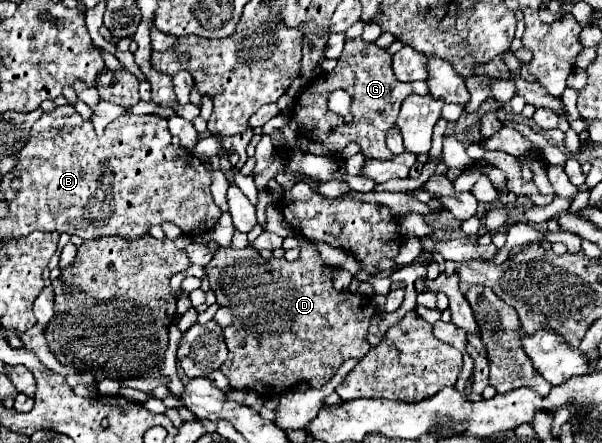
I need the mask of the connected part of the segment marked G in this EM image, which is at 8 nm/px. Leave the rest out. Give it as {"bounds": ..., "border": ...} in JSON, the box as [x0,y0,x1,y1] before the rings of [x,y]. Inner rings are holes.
{"bounds":[270,38,412,190],"border":[[[346,38],[344,52],[338,58],[338,66],[332,72],[320,74],[318,78],[314,78],[312,88],[302,90],[302,94],[296,98],[288,128],[280,128],[270,134],[276,150],[282,154],[280,156],[282,164],[280,164],[280,172],[276,174],[276,182],[284,190],[290,190],[296,182],[304,180],[304,174],[298,174],[298,172],[286,174],[286,166],[290,162],[288,156],[292,152],[308,152],[308,154],[336,158],[344,150],[346,144],[356,142],[362,146],[366,158],[392,160],[394,154],[386,146],[386,134],[396,124],[398,110],[404,98],[408,98],[410,94],[412,94],[412,86],[400,82],[394,76],[392,56],[384,48],[378,48],[376,44],[366,44],[360,38],[356,40]],[[336,88],[342,88],[352,96],[348,120],[330,112],[326,106],[330,92]]]}

